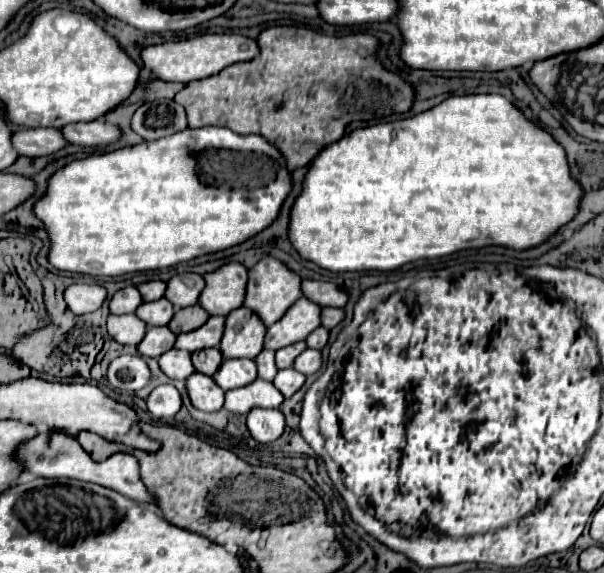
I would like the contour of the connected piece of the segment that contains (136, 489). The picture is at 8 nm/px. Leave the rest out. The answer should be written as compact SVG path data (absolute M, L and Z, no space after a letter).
M40 432L36 438L32 438L32 442L26 442L20 446L18 450L18 460L24 462L26 470L36 474L36 476L46 476L46 478L76 478L76 480L84 480L84 482L92 482L92 484L100 484L104 488L116 490L140 504L150 504L156 506L154 502L154 494L142 484L140 480L140 472L138 472L138 460L132 454L124 454L124 452L116 452L110 458L102 460L102 462L94 462L78 444L78 440L74 436L66 436L66 434L50 434L50 432Z

